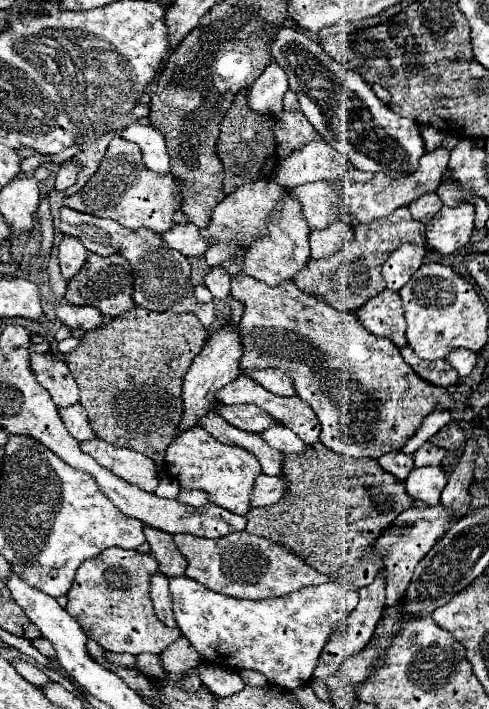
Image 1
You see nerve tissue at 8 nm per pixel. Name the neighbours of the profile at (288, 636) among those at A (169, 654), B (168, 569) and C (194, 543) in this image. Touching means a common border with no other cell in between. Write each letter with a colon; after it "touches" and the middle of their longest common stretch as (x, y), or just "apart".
A: touches (193, 646)
B: touches (176, 575)
C: touches (265, 598)

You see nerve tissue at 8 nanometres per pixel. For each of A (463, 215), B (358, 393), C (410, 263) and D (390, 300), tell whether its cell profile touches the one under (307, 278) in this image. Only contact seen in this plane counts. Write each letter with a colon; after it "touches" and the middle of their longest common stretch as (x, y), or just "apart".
A: touches (424, 232)
B: touches (320, 299)
C: touches (391, 254)
D: touches (368, 299)

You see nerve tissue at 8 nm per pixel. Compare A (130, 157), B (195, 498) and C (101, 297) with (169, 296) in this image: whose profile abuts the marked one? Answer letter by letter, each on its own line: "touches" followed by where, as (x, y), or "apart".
A: touches (112, 219)
B: apart
C: touches (129, 267)

